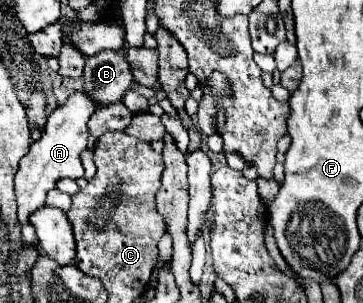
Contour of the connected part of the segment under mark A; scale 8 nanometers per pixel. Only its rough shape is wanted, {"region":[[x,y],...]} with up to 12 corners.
{"region":[[74,92],[16,172],[22,240],[58,178],[80,178],[98,102]]}

